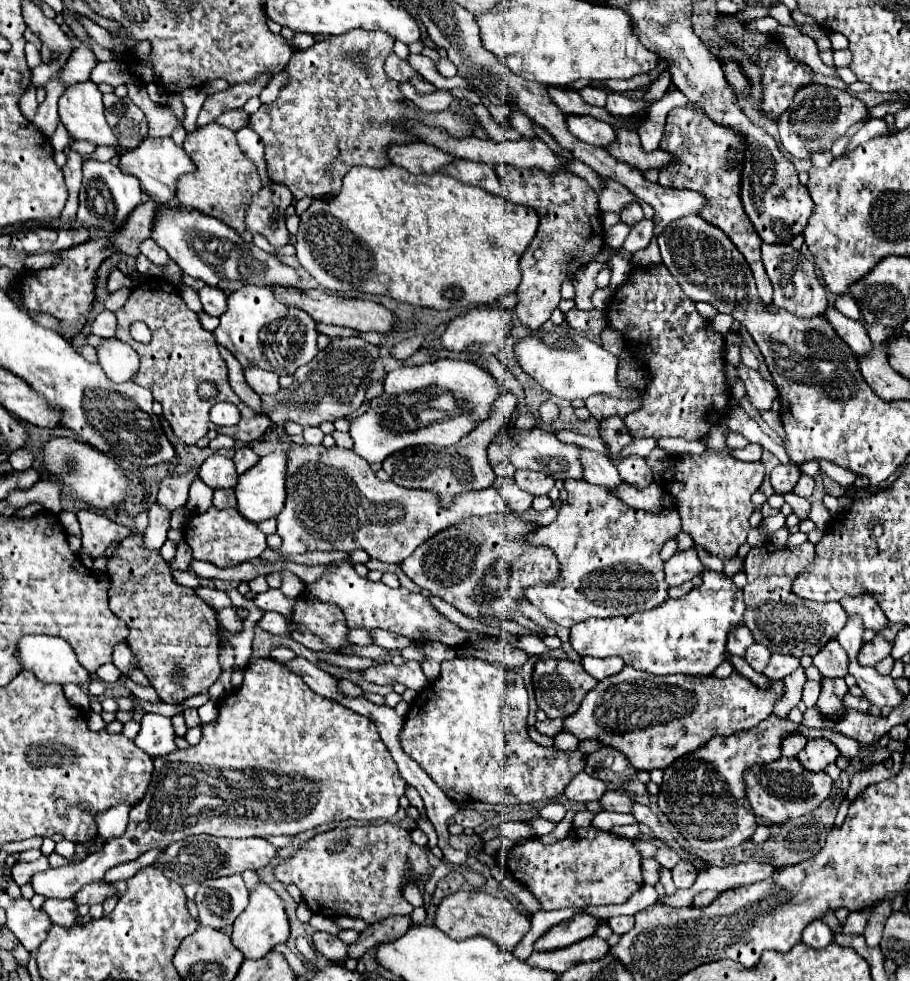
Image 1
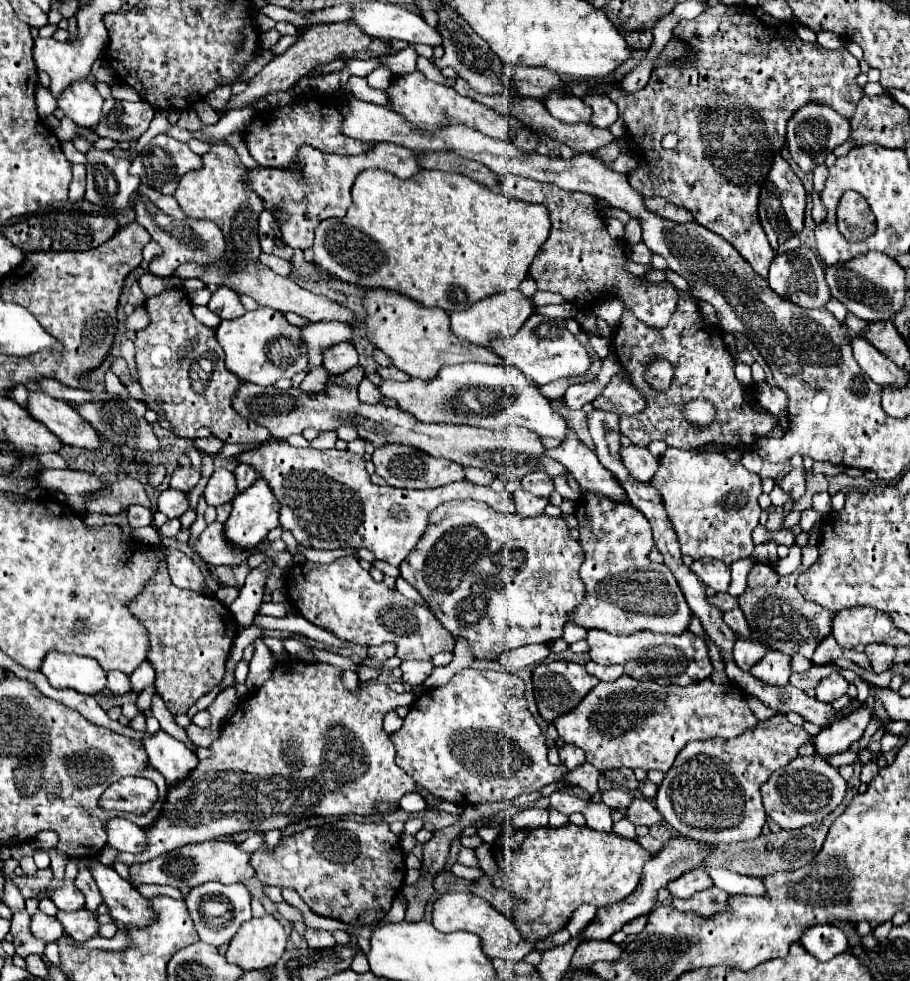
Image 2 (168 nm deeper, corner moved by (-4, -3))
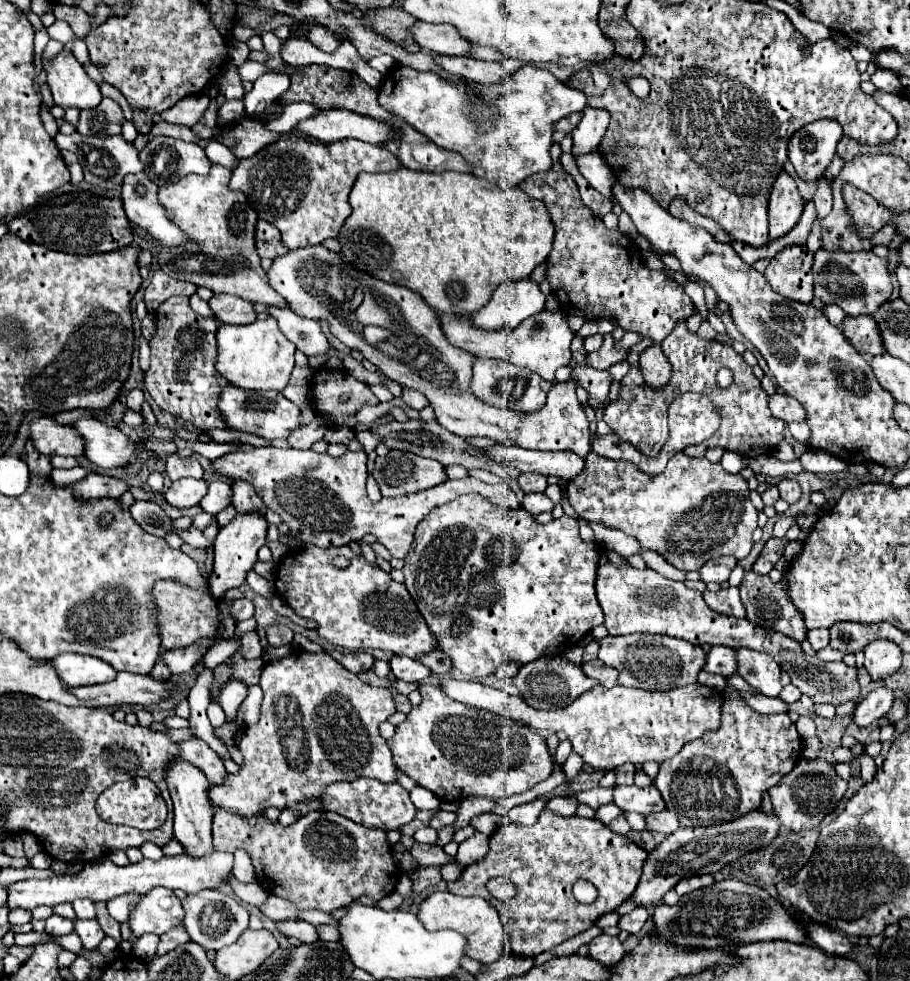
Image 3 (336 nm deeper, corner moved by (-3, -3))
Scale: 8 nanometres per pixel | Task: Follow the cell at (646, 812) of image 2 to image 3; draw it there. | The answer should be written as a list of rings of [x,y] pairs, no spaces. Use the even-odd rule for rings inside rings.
[[[663,810],[661,814],[647,814],[645,816],[645,822],[647,822],[647,828],[651,832],[663,832],[663,834],[671,834],[679,828],[679,820],[673,812],[669,810]]]

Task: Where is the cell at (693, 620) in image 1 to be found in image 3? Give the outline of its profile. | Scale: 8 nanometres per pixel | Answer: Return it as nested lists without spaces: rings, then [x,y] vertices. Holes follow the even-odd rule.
[[[631,634],[631,636],[605,636],[599,642],[599,660],[607,666],[613,666],[621,674],[621,686],[641,688],[641,690],[673,690],[679,686],[687,686],[697,680],[697,674],[703,670],[705,652],[701,646],[677,640],[661,634]]]

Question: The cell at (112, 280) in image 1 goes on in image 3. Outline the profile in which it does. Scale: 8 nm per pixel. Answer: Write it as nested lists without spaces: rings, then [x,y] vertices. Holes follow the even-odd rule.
[[[155,270],[151,282],[149,282],[147,290],[145,290],[143,302],[145,302],[145,306],[147,306],[149,312],[155,312],[157,306],[161,302],[165,302],[167,298],[171,298],[171,296],[179,296],[179,294],[181,296],[191,296],[195,292],[197,292],[195,284],[183,282],[183,280],[175,280],[171,276],[163,274],[163,270]]]

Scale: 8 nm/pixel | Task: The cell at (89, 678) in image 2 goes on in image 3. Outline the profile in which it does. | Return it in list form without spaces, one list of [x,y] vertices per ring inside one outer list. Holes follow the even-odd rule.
[[[59,654],[51,660],[51,664],[61,682],[71,688],[111,682],[117,676],[117,672],[107,662],[83,654]]]

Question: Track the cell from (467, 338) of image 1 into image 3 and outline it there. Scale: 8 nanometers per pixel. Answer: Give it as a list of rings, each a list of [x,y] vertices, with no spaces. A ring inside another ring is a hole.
[[[525,278],[517,282],[503,282],[481,310],[469,314],[469,322],[483,330],[513,330],[525,318],[541,310],[545,310],[545,296],[535,282]]]

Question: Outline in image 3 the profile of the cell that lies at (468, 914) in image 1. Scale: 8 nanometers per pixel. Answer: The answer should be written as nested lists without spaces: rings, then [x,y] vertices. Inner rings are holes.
[[[433,892],[425,902],[421,902],[417,918],[427,930],[451,928],[463,934],[469,940],[469,956],[483,964],[493,964],[501,960],[507,952],[507,932],[503,930],[499,912],[483,898],[465,898],[451,892]]]

